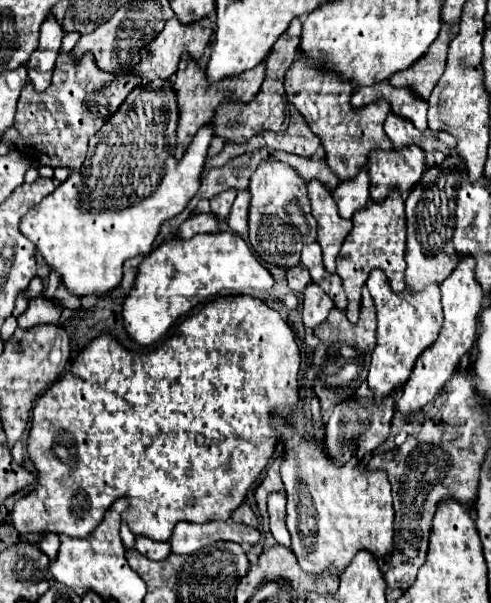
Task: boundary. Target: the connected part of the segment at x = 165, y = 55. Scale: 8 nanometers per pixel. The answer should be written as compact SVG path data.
M177 17L169 19L163 27L163 31L153 39L153 43L149 43L145 49L143 49L143 57L141 57L141 63L137 67L133 67L131 71L135 75L141 75L145 81L153 81L153 79L169 79L175 71L177 71L177 65L179 65L179 59L183 53L189 53L193 59L201 59L203 55L203 49L207 47L207 43L211 41L211 35L213 35L213 27L211 27L211 21L209 17L205 19L199 19L197 23L179 23Z

